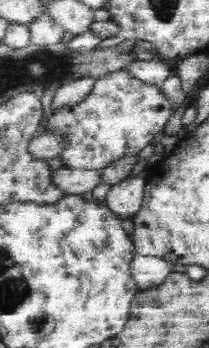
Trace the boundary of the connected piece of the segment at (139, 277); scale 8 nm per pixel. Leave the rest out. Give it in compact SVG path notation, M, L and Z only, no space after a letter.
M137 256L132 262L131 274L138 290L158 286L171 273L171 263L159 257Z

